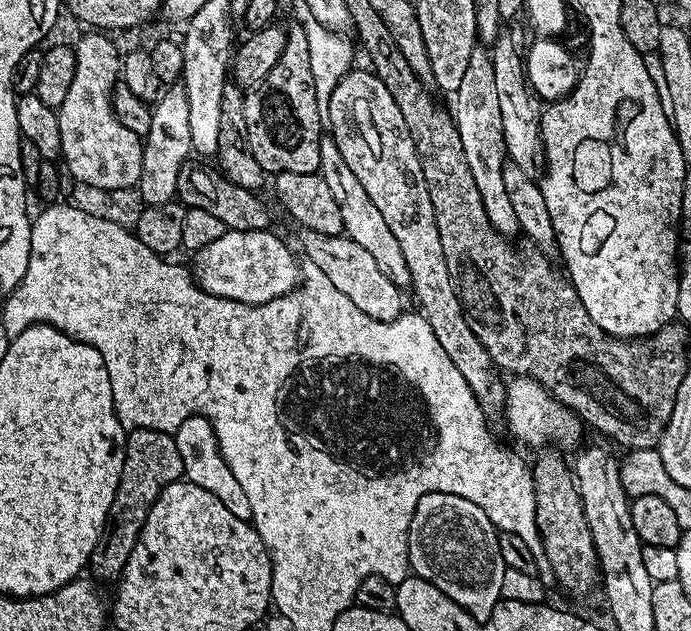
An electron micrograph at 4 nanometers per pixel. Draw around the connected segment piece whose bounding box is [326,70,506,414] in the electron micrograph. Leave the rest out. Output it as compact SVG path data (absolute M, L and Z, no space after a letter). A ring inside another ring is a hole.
M350 70L336 86L330 94L330 98L326 102L326 108L334 108L334 112L338 112L340 116L340 106L342 104L354 104L352 108L358 106L368 106L370 114L374 118L376 128L380 130L380 142L384 146L384 150L380 154L364 154L358 152L356 156L352 154L342 154L342 158L346 158L346 166L350 166L350 170L354 170L358 182L362 182L366 194L370 194L370 202L374 202L374 206L378 206L378 211L382 213L382 218L386 218L386 226L390 226L390 230L394 233L394 238L398 241L402 254L406 257L406 266L410 270L410 292L416 295L415 307L421 316L426 318L426 322L430 322L430 330L434 330L434 338L438 338L438 342L442 346L442 350L446 350L446 354L450 354L450 362L454 362L454 366L458 366L458 374L462 374L462 378L466 378L466 382L470 386L470 390L474 394L474 398L480 403L480 408L485 414L503 413L504 411L504 389L505 381L498 375L498 369L493 364L490 354L486 354L486 346L482 346L482 342L478 342L478 338L474 338L474 330L470 330L470 322L466 322L466 314L462 310L462 302L458 302L458 294L454 290L454 282L450 282L450 269L446 266L446 254L442 254L442 238L438 234L438 226L436 225L436 215L434 214L434 206L430 202L430 194L426 186L426 178L422 174L422 162L416 153L414 146L414 138L410 134L410 130L406 126L406 118L402 118L402 110L398 110L398 102L394 102L390 90L386 90L386 86L371 70L365 72L356 72Z

